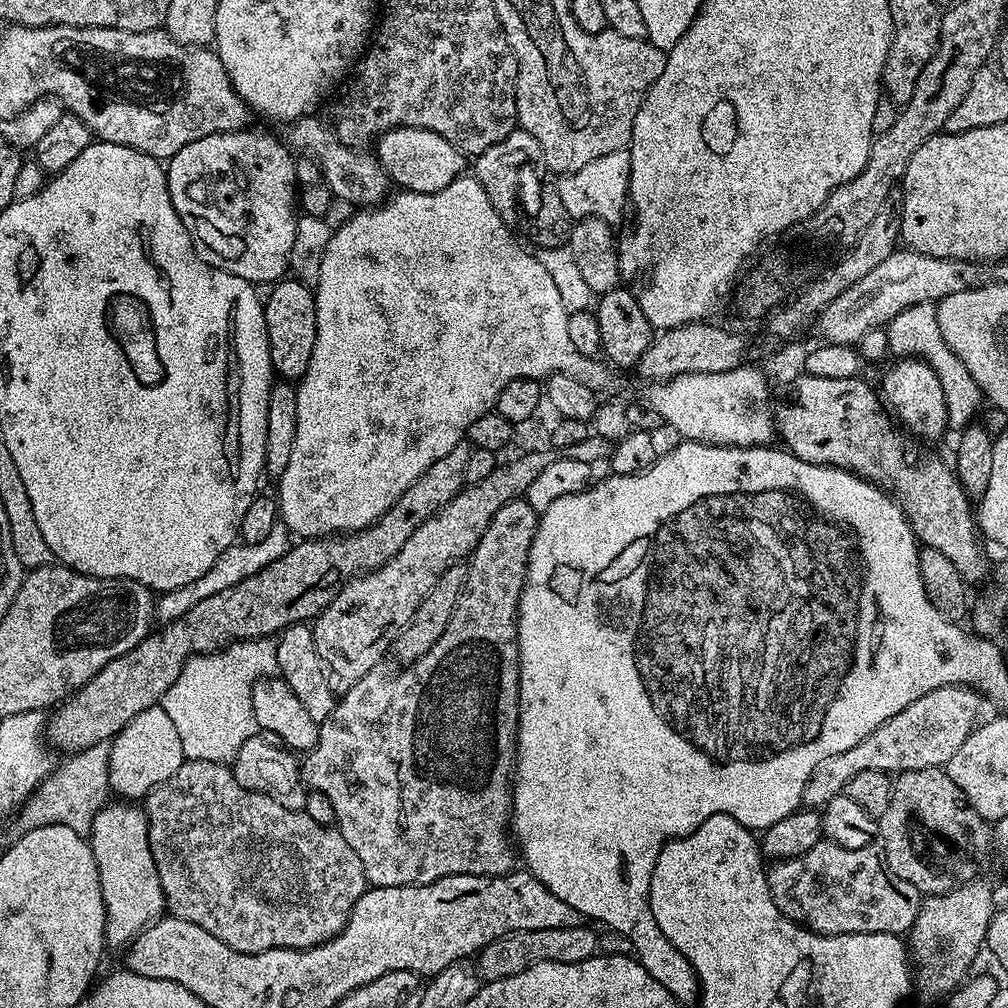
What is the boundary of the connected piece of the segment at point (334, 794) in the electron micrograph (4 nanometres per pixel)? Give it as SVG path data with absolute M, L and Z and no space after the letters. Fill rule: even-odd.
M519 498L512 500L498 510L494 514L494 518L490 518L490 526L486 526L486 530L482 534L482 538L478 542L478 546L468 557L466 567L466 582L462 586L462 590L458 594L458 602L454 606L454 614L450 614L450 622L446 622L446 630L442 630L442 638L438 638L438 642L434 642L434 646L430 646L430 650L426 654L422 654L414 661L413 664L401 667L401 672L380 672L379 667L374 667L367 672L360 680L351 681L347 685L348 693L341 695L337 699L334 710L330 710L330 714L326 719L319 721L320 733L318 734L318 742L311 750L306 753L302 760L302 780L305 785L313 792L321 792L330 798L330 806L334 806L334 814L336 815L335 827L342 834L342 838L346 838L346 842L350 842L350 850L354 850L354 854L358 854L358 862L362 862L362 870L364 871L364 879L373 888L389 888L390 886L410 886L411 884L432 884L435 880L441 880L447 876L457 876L458 874L470 874L471 876L505 876L507 872L513 871L518 864L518 852L514 847L513 837L510 835L510 817L512 815L512 777L516 766L516 727L518 726L518 710L520 709L520 647L518 646L518 626L516 625L516 615L518 614L518 606L520 605L520 595L522 594L522 586L526 580L526 570L528 569L528 559L530 558L530 546L534 542L534 534L536 533L536 522L538 514L528 504L527 499Z

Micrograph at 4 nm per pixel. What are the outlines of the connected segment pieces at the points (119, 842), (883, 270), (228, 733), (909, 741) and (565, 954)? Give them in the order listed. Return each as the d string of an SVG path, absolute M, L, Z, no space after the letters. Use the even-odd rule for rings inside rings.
M108 802L100 808L93 818L90 833L90 843L94 862L98 862L98 878L102 882L102 902L106 910L106 926L104 927L104 942L109 949L120 948L131 944L132 939L143 928L147 928L161 916L165 915L166 905L162 894L162 882L158 882L158 870L154 866L154 858L150 854L148 841L148 818L143 807L132 802Z
M904 246L890 254L886 262L874 266L866 278L858 278L854 286L842 290L838 298L820 312L814 321L814 328L824 335L829 344L859 345L860 339L870 330L884 328L896 315L908 307L939 302L950 294L956 294L981 283L982 276L975 263L966 260L934 258L921 252L914 252Z
M272 638L238 640L219 652L189 655L162 701L182 741L184 759L219 764L235 760L242 742L258 732L252 685L276 675L276 640Z
M947 684L945 688L922 694L922 698L910 702L906 710L894 714L894 718L886 718L886 722L862 738L858 746L850 746L850 750L842 750L842 754L830 754L830 758L818 762L804 791L803 807L823 809L830 798L841 795L850 778L854 778L854 774L862 774L862 770L899 774L944 768L950 758L954 758L962 742L966 742L972 729L977 727L981 719L980 703L982 697L975 688L959 684Z
M583 923L569 928L551 928L550 930L518 930L505 936L499 936L490 942L475 957L474 963L481 981L506 978L510 974L522 974L538 962L566 962L577 964L586 962L597 955L597 933L591 932Z

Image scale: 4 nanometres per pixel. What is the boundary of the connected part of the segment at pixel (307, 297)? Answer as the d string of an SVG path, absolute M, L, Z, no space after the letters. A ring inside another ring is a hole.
M284 278L271 285L272 293L263 301L266 334L272 371L281 381L296 382L310 366L316 337L316 297L309 285L295 278Z

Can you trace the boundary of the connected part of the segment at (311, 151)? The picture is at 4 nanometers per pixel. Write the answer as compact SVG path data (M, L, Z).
M315 115L304 116L287 125L288 140L286 144L293 153L303 154L307 159L315 160L324 176L324 183L333 197L345 199L353 206L376 206L389 195L390 181L376 161L375 155L368 150L349 148L337 139L335 132L327 123L316 120Z

